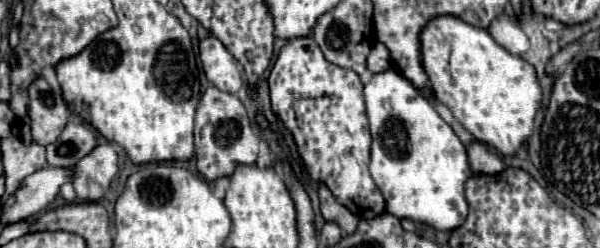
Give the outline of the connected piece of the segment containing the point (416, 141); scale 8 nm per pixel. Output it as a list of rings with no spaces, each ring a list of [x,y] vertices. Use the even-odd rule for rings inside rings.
[[[392,69],[374,73],[364,87],[364,95],[372,127],[369,171],[376,187],[386,199],[386,213],[432,225],[438,231],[456,229],[460,223],[464,223],[468,213],[468,203],[464,199],[464,181],[472,175],[462,141],[456,137],[452,127],[436,113],[436,109],[420,95],[420,91]]]

